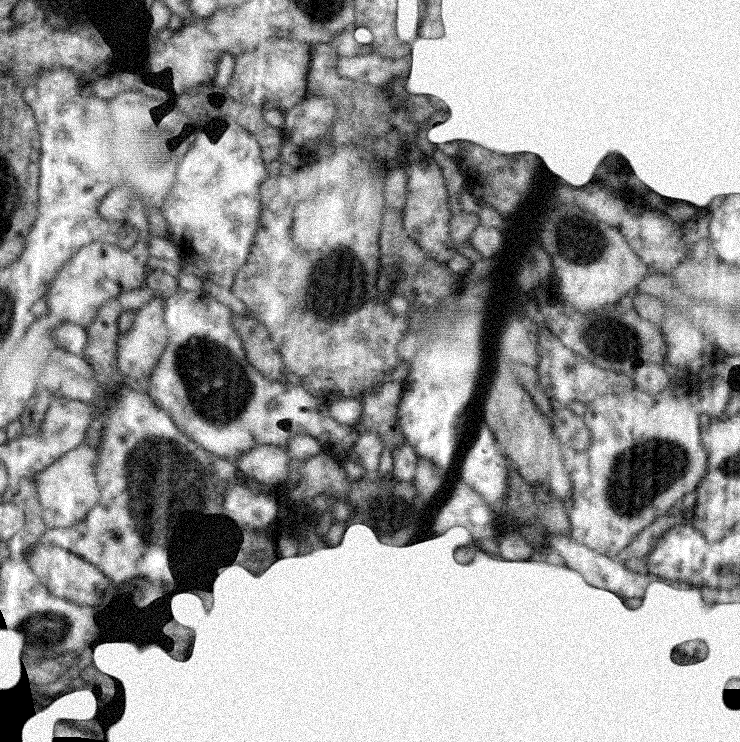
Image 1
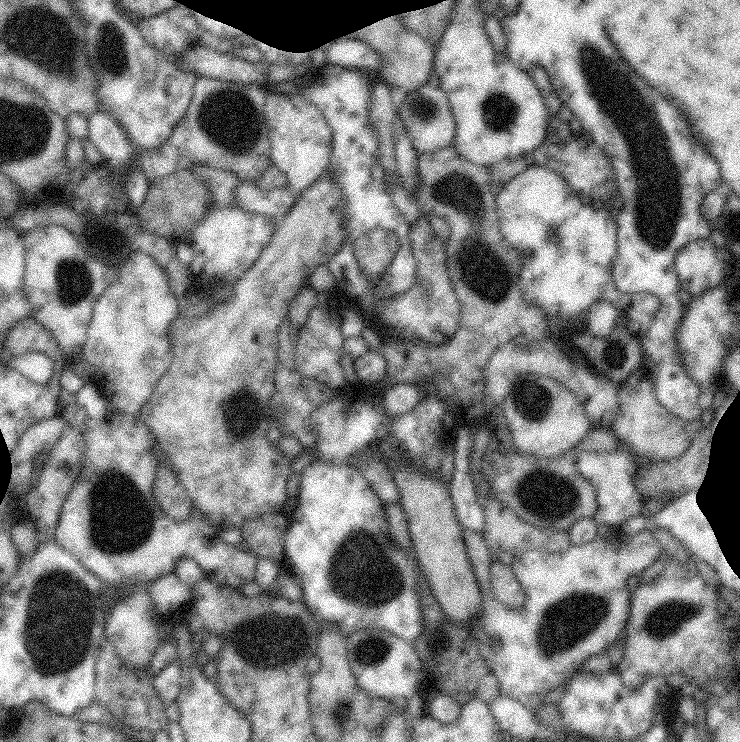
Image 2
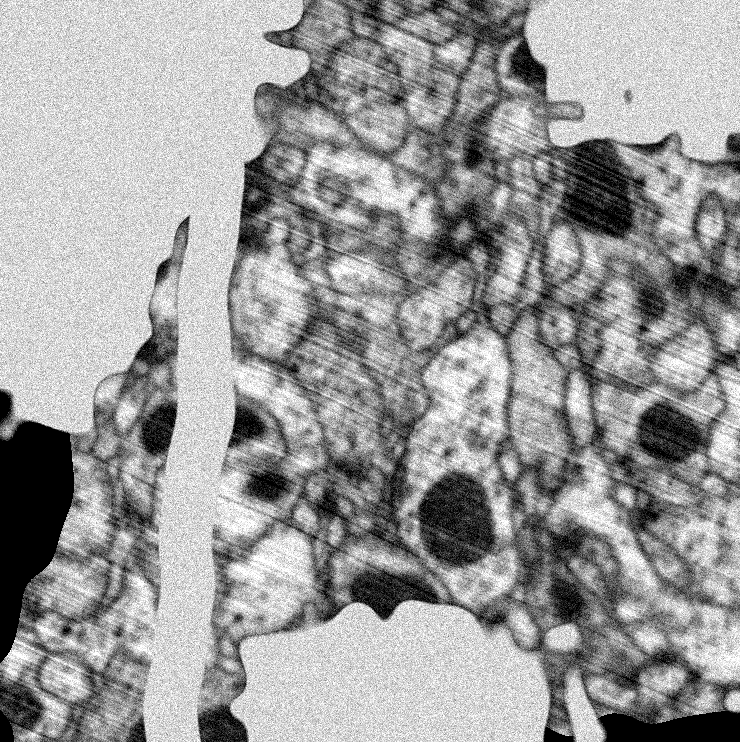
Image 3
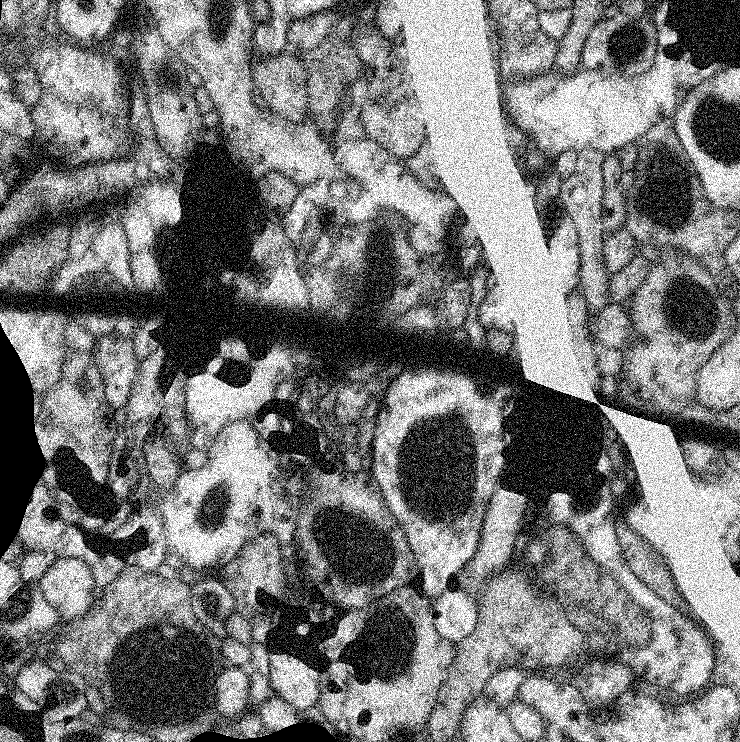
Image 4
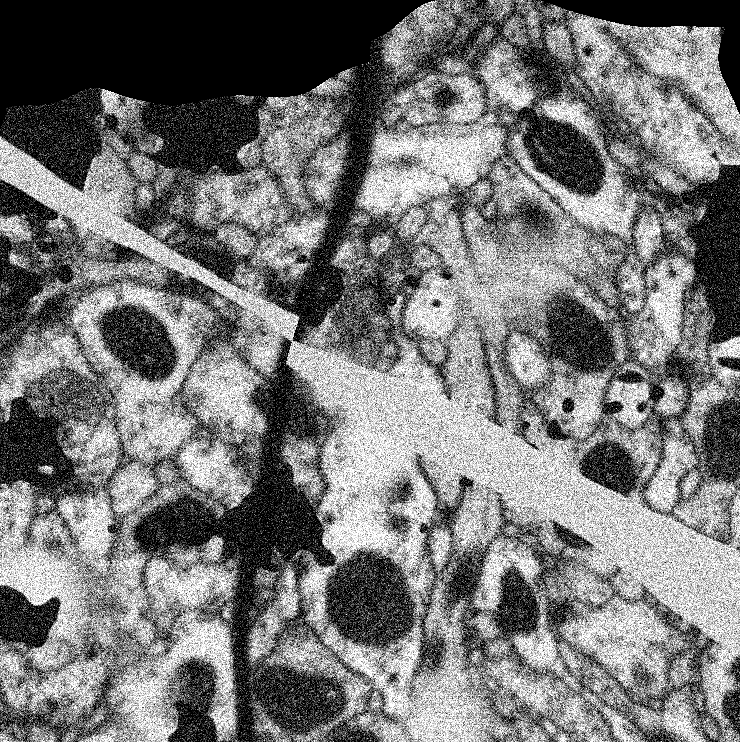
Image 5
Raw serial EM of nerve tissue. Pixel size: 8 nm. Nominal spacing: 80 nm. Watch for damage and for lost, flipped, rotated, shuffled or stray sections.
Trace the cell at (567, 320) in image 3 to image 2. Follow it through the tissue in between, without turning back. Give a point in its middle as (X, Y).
(397, 401)

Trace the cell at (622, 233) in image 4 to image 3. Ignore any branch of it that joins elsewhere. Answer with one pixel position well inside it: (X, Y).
(562, 255)

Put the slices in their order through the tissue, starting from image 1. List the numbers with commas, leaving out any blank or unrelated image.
1, 2, 3, 4, 5

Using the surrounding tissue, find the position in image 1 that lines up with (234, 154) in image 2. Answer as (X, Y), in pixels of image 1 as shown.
(321, 20)

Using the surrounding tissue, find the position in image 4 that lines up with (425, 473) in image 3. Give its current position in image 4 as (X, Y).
(421, 408)

